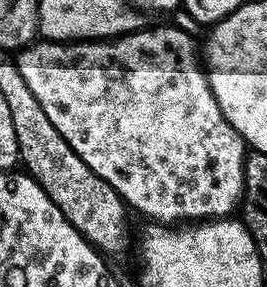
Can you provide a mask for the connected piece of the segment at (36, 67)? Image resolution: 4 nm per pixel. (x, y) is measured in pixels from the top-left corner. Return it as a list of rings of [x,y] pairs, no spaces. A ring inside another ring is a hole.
[[[178,26],[146,29],[113,40],[38,40],[17,51],[16,65],[56,132],[100,180],[112,184],[131,211],[139,210],[158,224],[231,217],[244,197],[247,144],[220,112],[193,36]]]

